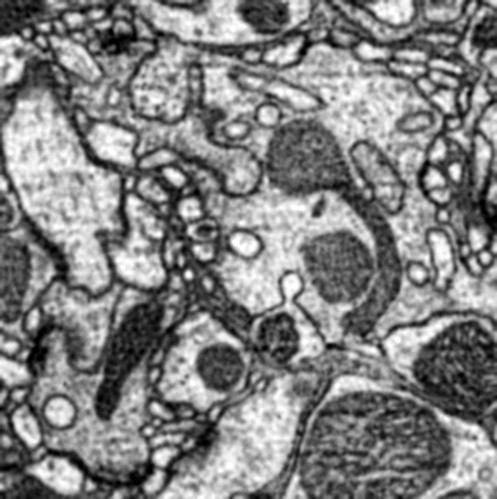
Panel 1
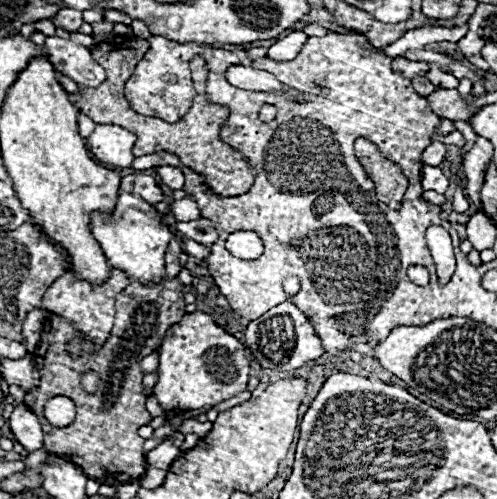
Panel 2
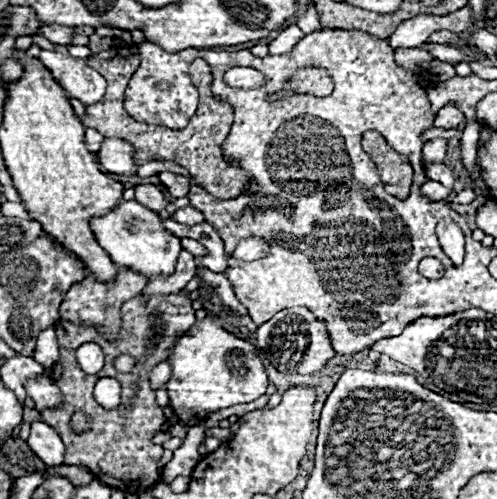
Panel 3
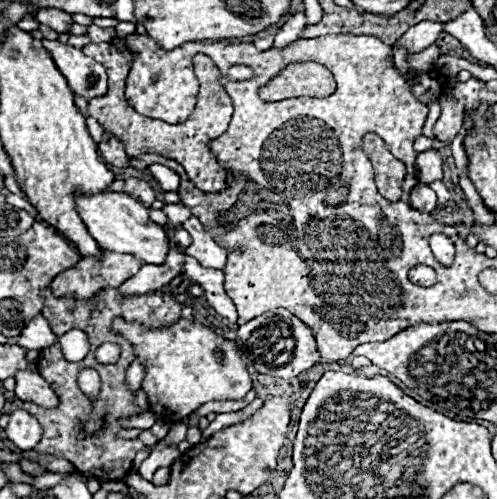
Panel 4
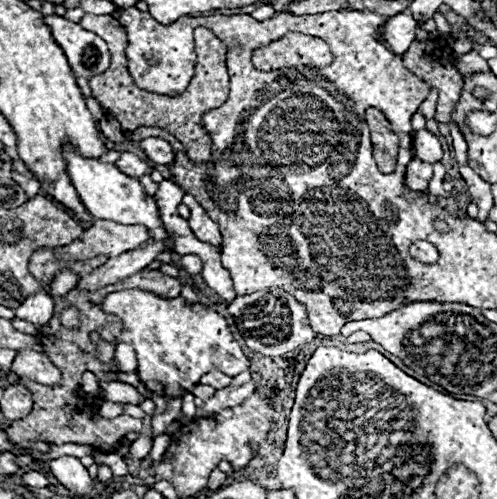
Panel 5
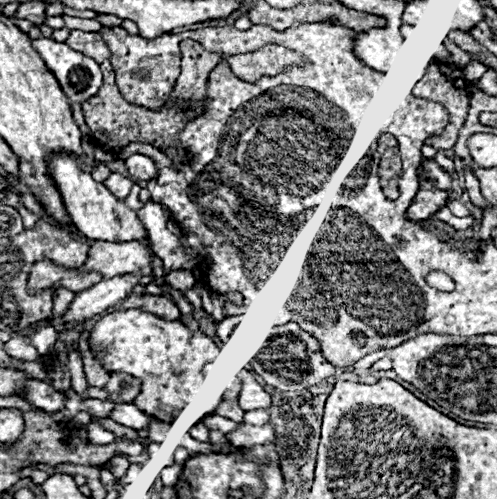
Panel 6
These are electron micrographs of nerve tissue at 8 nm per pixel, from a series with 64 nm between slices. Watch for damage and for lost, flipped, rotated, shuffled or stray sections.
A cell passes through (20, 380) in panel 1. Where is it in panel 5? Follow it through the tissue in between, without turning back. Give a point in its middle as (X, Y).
(38, 367)

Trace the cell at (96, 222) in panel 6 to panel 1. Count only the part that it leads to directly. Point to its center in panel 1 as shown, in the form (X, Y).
(137, 260)

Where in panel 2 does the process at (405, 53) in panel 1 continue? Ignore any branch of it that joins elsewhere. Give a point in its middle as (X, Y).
(432, 58)

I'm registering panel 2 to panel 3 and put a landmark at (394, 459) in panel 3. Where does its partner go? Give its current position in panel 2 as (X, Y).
(372, 464)

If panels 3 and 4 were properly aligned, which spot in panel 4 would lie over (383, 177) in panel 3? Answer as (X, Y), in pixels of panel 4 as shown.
(377, 182)

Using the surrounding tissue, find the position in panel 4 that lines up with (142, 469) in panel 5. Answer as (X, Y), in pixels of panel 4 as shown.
(148, 495)

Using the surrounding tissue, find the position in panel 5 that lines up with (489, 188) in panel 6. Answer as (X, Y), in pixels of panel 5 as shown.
(480, 161)

